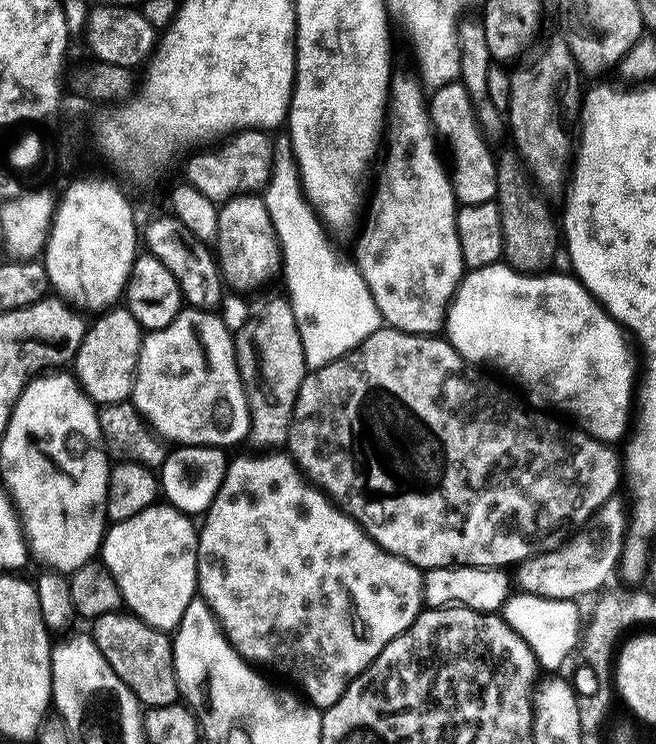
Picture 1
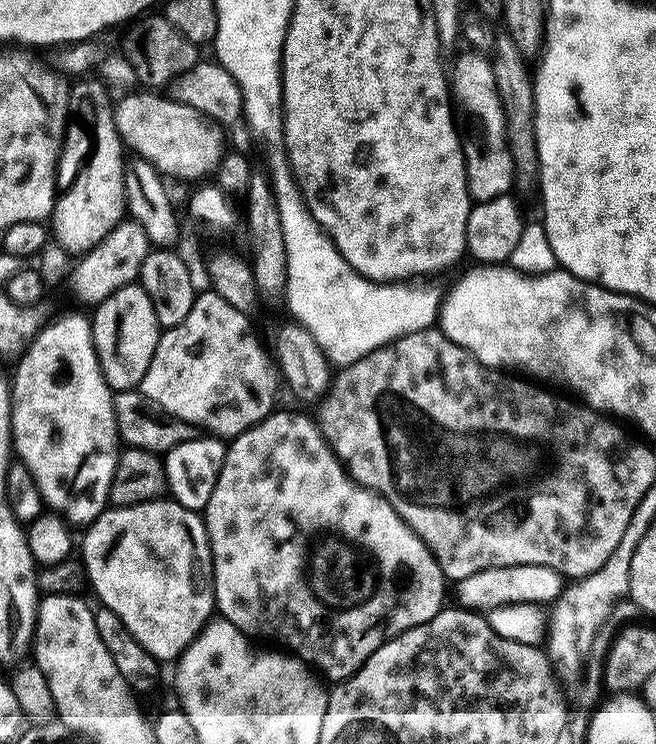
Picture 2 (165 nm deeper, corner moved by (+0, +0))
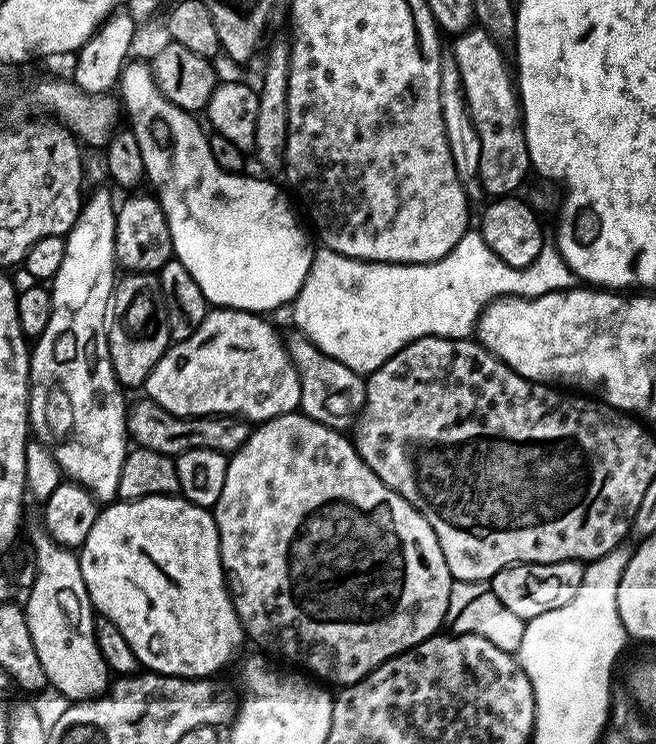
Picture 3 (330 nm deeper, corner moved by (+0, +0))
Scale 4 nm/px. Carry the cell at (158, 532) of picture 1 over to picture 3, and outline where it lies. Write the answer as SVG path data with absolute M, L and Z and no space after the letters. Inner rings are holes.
M177 494L174 496L147 496L141 500L120 500L119 502L109 503L107 506L101 507L98 518L94 522L94 526L90 526L90 534L86 534L86 542L78 549L78 555L80 557L80 569L82 570L82 578L86 582L86 590L90 594L92 599L92 607L103 619L114 622L114 626L118 626L118 630L122 630L122 636L130 642L130 648L134 650L137 661L147 671L157 672L158 674L166 674L167 676L184 676L187 680L195 680L197 678L212 678L215 677L215 672L220 672L228 663L232 660L232 655L240 648L240 643L245 643L246 633L244 628L240 624L240 619L236 613L236 608L232 605L232 593L228 591L228 582L226 579L226 573L224 571L224 563L220 557L220 539L218 538L218 530L216 529L216 520L212 517L211 511L202 506L198 506L194 502L185 500L183 496Z

